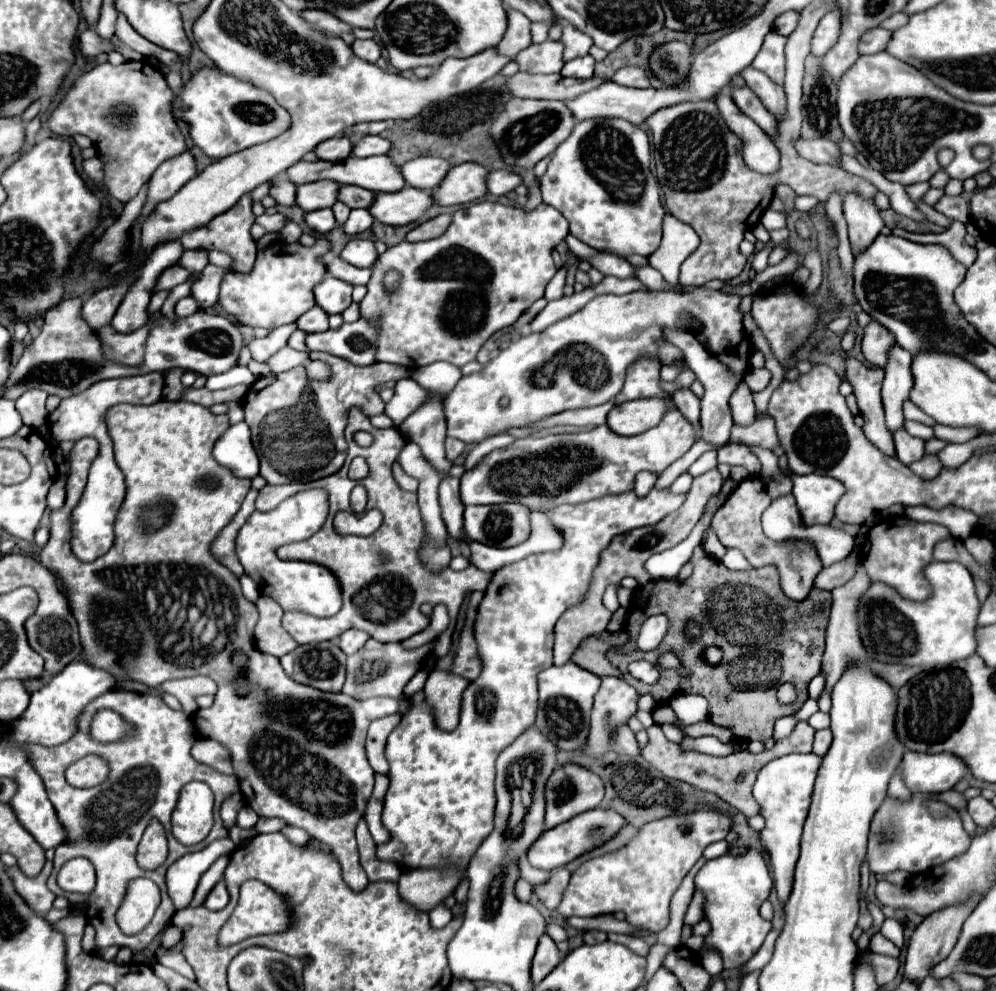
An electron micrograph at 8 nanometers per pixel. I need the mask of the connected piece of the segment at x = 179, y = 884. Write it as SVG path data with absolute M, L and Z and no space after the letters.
M229 837L216 840L200 852L182 856L168 868L166 884L168 884L168 894L170 894L176 910L182 910L192 902L198 880L206 872L206 868L220 856L234 852L235 848L235 844L232 844Z

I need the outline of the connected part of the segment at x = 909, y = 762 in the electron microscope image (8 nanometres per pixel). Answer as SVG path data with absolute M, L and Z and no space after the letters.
M906 752L900 770L910 792L940 794L952 790L966 774L968 766L952 752Z

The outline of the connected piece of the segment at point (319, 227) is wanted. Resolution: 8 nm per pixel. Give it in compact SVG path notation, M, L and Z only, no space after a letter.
M322 208L322 210L314 210L306 214L306 224L316 232L316 234L328 234L330 230L334 230L338 224L334 220L334 214L330 208Z

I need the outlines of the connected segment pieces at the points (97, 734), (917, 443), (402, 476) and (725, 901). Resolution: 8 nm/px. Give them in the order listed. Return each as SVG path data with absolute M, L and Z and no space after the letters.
M100 710L94 716L94 722L92 722L94 740L112 742L112 740L118 740L120 736L124 736L124 732L128 732L128 724L124 724L124 720L120 720L120 716L116 712Z
M904 428L896 430L894 444L896 444L896 456L904 464L912 464L914 460L924 456L924 440L910 436Z
M398 462L394 464L392 472L394 472L394 478L396 478L396 482L398 482L398 486L400 486L402 490L416 492L416 488L418 488L418 480L416 480L416 478L412 478L412 476L408 476L408 474L400 468L400 464L398 464Z
M746 848L746 852L738 854L738 856L726 854L726 856L708 860L700 868L700 872L696 874L694 884L696 884L696 890L700 890L704 894L704 904L702 904L704 906L704 918L710 922L710 934L704 938L702 948L710 948L710 950L720 952L722 962L724 962L724 970L744 966L758 952L758 948L762 946L766 934L772 928L772 924L766 922L758 914L760 904L768 898L768 894L772 890L772 878L770 878L770 872L768 872L768 866L766 866L766 860L764 860L762 852L758 848Z

